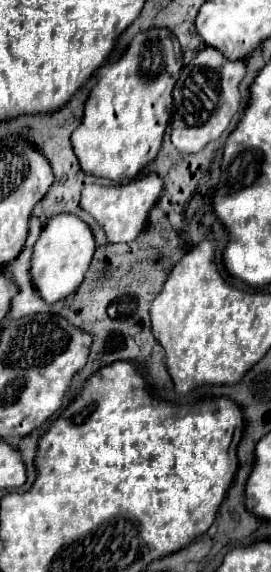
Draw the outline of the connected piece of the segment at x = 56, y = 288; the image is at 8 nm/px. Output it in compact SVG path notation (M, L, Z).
M60 213L48 219L40 239L34 245L32 269L30 269L34 285L40 291L40 297L46 299L46 303L56 303L72 295L80 287L94 251L96 247L94 247L92 229L80 217L70 213Z

